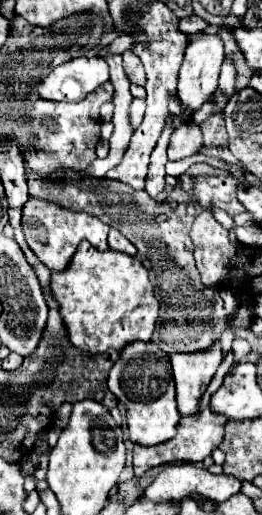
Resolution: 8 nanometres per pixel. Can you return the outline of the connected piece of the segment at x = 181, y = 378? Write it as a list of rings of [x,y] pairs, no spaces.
[[[214,341],[206,351],[194,353],[172,353],[170,355],[174,383],[176,383],[176,399],[180,415],[196,413],[198,399],[206,391],[212,375],[222,363],[222,347],[220,341]]]

